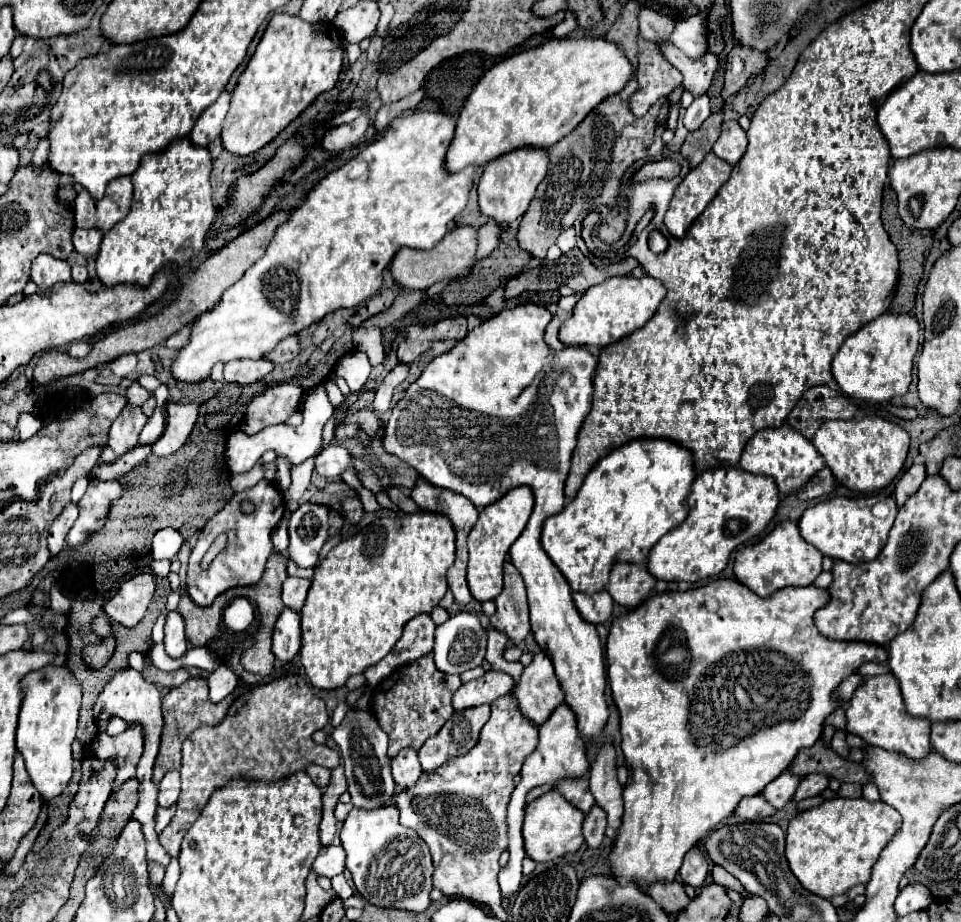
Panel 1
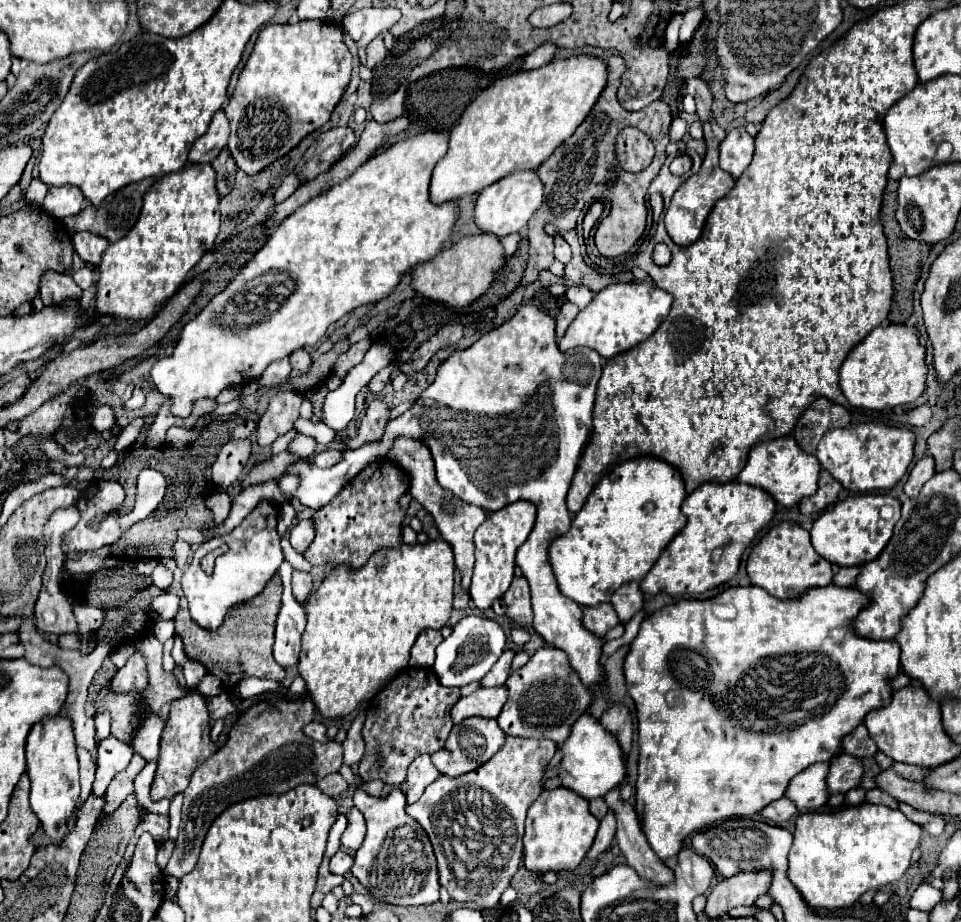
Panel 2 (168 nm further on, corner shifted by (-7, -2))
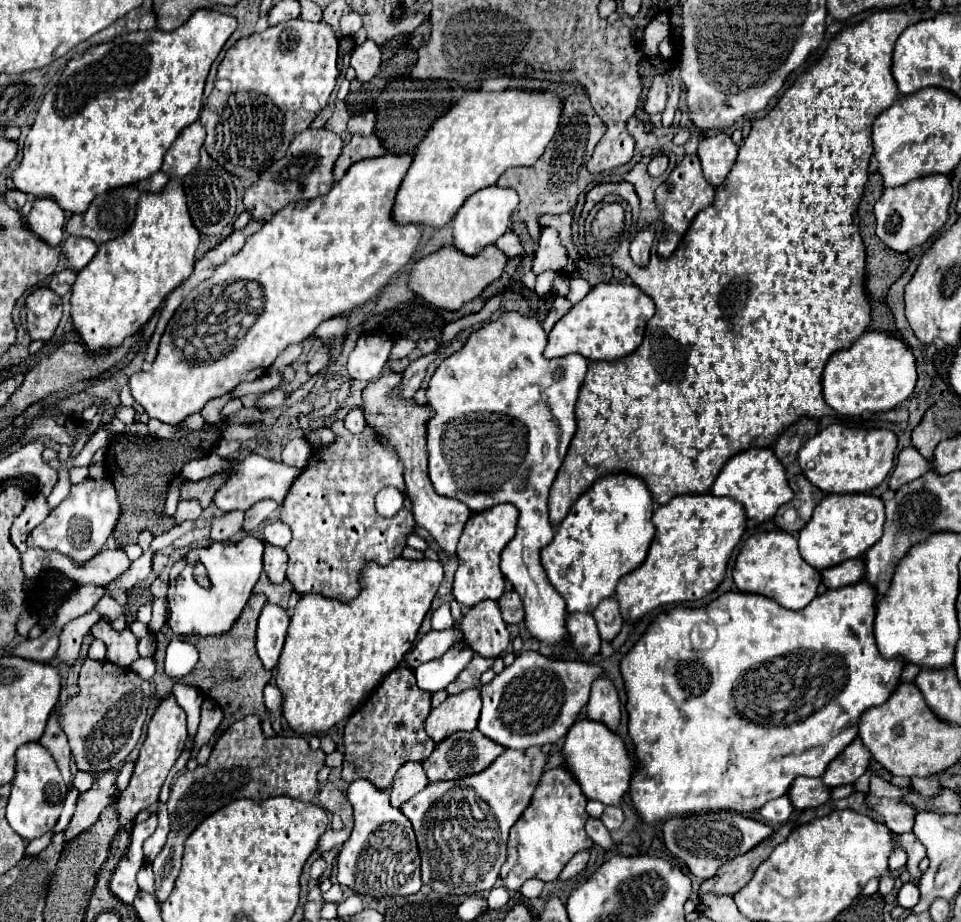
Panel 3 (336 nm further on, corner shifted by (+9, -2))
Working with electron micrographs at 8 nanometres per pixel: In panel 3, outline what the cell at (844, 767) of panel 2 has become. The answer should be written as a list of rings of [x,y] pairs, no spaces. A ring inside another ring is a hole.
[[[856,737],[832,763],[828,763],[822,781],[826,787],[840,787],[840,785],[850,785],[854,783],[860,775],[866,773],[870,763],[870,753],[862,745],[862,741]]]

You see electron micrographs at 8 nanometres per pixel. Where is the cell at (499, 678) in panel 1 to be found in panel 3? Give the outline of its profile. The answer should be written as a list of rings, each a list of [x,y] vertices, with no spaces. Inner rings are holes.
[[[466,689],[460,695],[450,695],[426,717],[426,731],[436,743],[452,731],[472,731],[478,725],[480,709],[482,699],[478,689]]]

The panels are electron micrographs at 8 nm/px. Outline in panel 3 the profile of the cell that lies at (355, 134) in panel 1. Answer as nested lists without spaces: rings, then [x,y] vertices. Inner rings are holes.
[[[306,129],[300,135],[294,137],[290,143],[286,155],[276,161],[272,167],[268,167],[262,177],[246,189],[244,205],[256,219],[270,219],[276,211],[286,207],[288,203],[300,201],[300,199],[312,199],[316,195],[324,195],[330,191],[334,179],[332,179],[332,167],[342,151],[342,139],[328,129]]]

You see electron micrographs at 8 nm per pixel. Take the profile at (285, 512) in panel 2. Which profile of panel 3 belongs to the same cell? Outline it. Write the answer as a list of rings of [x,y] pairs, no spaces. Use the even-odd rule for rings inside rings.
[[[266,545],[264,549],[264,571],[272,583],[282,583],[286,579],[286,567],[288,567],[288,555],[284,549]]]

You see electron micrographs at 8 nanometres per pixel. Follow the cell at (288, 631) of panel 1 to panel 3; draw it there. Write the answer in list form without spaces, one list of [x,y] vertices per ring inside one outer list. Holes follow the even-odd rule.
[[[276,603],[264,605],[257,623],[256,650],[266,669],[274,669],[278,665],[288,623],[290,623],[290,617],[284,607]]]

